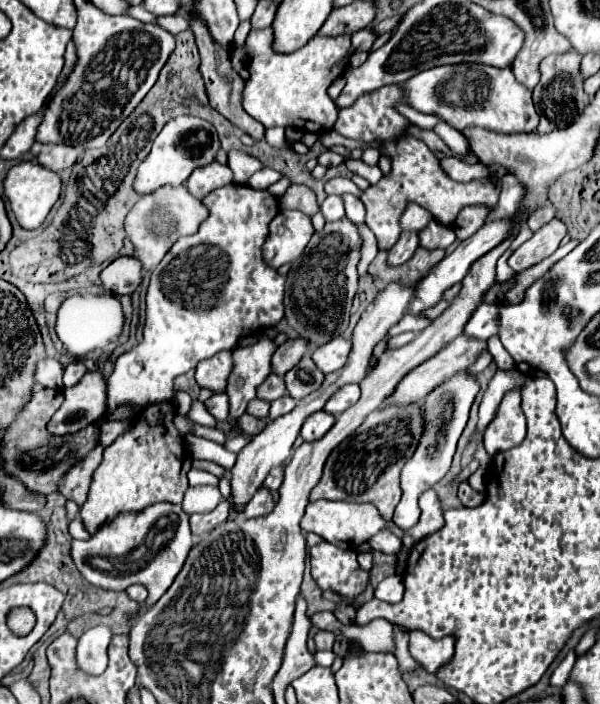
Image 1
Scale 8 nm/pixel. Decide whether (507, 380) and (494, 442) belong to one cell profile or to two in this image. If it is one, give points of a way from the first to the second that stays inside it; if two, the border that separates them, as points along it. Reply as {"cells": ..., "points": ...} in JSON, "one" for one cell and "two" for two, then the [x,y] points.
{"cells":"two","points":[[481,436],[485,432],[487,425],[495,417],[499,403],[503,400],[505,393],[517,387],[522,388]]}

